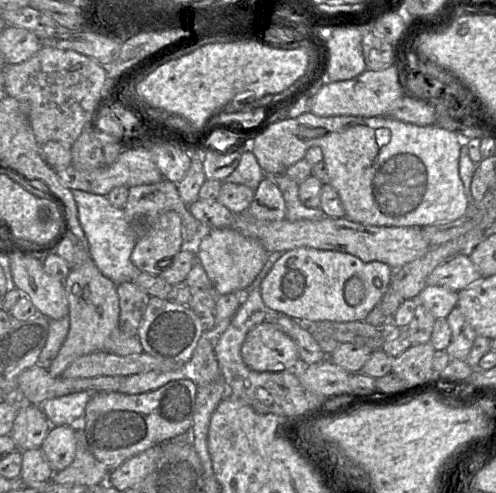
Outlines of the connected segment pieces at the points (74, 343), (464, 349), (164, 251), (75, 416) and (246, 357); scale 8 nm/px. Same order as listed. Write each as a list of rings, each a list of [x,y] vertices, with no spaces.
[[[92,258],[71,269],[63,283],[69,304],[69,331],[57,356],[47,369],[52,377],[60,377],[76,359],[95,352],[107,352],[118,356],[143,352],[137,336],[128,336],[120,330],[117,285],[99,271]]]
[[[454,307],[446,319],[451,329],[451,341],[445,350],[450,360],[459,359],[466,361],[477,333],[458,307]]]
[[[168,211],[161,215],[155,228],[145,237],[136,242],[131,253],[132,263],[142,272],[159,276],[165,269],[158,269],[158,262],[171,259],[181,251],[183,239],[181,235],[181,219],[174,211]]]
[[[76,392],[43,401],[39,406],[52,426],[76,426],[82,421],[92,393]]]
[[[268,321],[248,332],[241,347],[241,356],[244,363],[257,372],[295,370],[300,364],[295,342]]]

